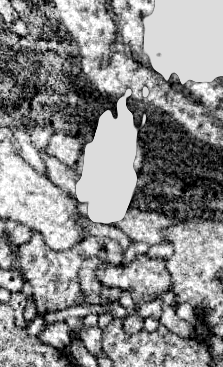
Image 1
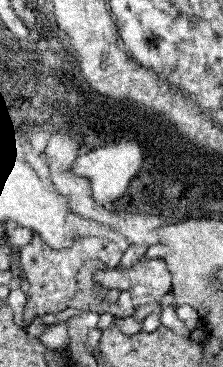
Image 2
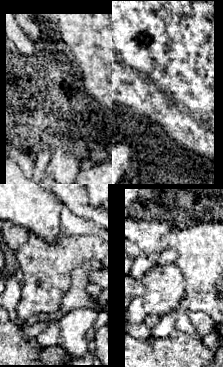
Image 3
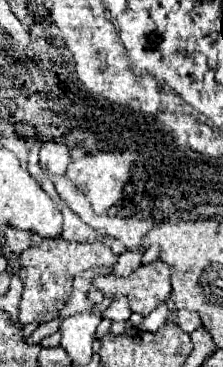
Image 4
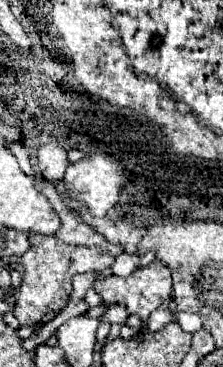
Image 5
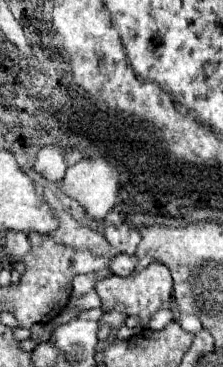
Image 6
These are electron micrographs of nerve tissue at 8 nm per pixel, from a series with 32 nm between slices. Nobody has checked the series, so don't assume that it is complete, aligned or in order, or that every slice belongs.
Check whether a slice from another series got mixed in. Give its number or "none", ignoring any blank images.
none

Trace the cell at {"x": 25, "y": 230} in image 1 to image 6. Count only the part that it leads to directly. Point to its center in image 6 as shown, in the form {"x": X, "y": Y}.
{"x": 18, "y": 247}

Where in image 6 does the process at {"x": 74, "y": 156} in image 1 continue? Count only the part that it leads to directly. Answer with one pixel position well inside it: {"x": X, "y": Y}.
{"x": 48, "y": 161}

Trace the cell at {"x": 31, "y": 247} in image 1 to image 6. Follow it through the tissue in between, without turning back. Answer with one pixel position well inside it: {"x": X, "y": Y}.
{"x": 42, "y": 295}

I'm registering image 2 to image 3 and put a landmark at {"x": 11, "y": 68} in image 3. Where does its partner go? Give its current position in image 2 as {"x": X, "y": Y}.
{"x": 6, "y": 55}

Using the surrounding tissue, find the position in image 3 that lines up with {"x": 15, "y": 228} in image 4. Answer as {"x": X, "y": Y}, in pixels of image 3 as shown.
{"x": 11, "y": 225}

